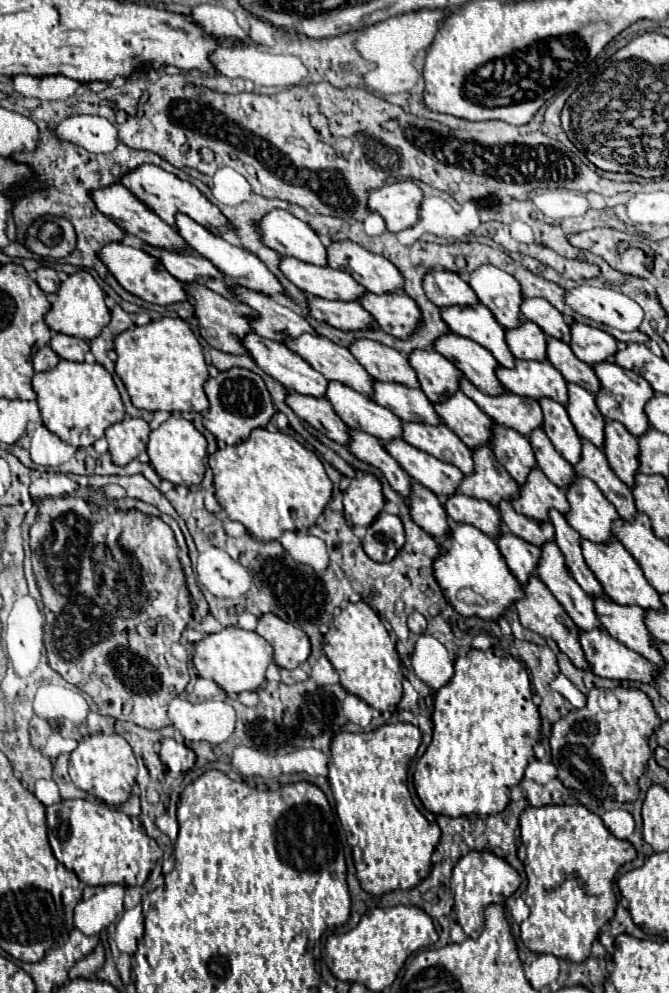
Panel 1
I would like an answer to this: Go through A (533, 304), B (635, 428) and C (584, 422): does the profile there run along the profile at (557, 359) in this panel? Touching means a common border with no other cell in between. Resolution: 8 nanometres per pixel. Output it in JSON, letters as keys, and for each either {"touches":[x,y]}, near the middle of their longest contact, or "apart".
{"A":{"touches":[558,339]},"B":{"touches":[598,381]},"C":{"touches":[583,387]}}

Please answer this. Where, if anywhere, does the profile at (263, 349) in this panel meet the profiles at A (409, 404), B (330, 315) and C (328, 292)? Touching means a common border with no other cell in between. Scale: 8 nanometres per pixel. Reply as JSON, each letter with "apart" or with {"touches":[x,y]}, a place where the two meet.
{"A":"apart","B":"apart","C":"apart"}

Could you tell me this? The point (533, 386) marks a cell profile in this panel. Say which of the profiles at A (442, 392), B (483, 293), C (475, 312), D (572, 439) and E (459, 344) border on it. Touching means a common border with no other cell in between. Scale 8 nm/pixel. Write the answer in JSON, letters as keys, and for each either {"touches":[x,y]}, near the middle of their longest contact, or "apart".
{"A":"apart","B":"apart","C":{"touches":[509,368]},"D":{"touches":[552,399]},"E":{"touches":[500,379]}}

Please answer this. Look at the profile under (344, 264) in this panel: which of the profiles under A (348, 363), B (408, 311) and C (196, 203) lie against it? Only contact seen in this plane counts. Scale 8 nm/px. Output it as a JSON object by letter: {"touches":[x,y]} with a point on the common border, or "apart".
{"A":"apart","B":{"touches":[384,293]},"C":"apart"}

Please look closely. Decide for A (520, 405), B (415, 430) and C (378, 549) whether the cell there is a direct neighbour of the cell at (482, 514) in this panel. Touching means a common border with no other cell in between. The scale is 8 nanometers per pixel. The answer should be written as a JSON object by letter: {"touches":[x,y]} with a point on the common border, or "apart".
{"A":"apart","B":"apart","C":"apart"}

